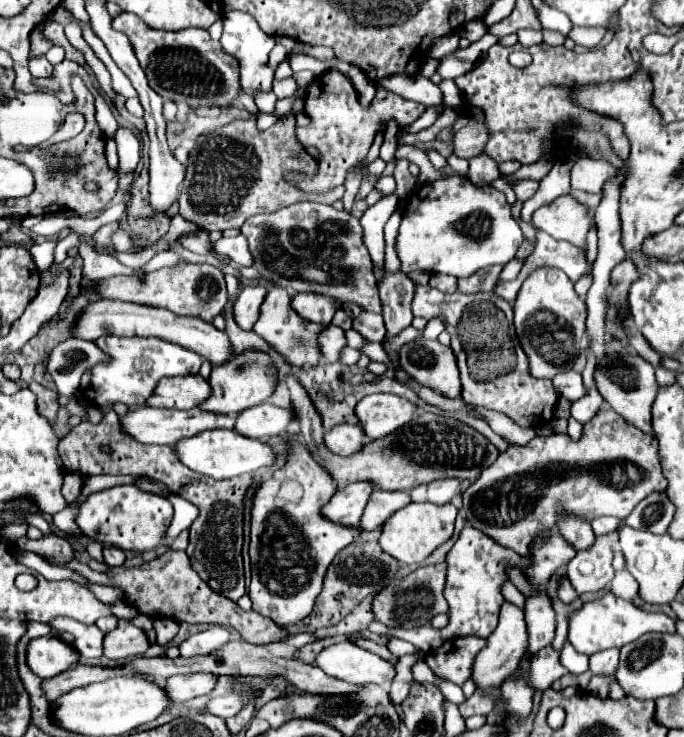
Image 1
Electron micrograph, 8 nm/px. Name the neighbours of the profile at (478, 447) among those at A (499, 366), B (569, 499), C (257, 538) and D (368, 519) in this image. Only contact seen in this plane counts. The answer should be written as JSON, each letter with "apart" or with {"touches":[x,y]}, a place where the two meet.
{"A":"apart","B":{"touches":[486,467]},"C":{"touches":[331,477]},"D":{"touches":[390,490]}}

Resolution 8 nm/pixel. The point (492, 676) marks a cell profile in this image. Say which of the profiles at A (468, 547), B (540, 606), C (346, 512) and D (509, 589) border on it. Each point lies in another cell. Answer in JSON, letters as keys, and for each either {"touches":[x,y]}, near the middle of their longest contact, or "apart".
{"A":{"touches":[497,620]},"B":{"touches":[526,629]},"C":"apart","D":{"touches":[513,603]}}

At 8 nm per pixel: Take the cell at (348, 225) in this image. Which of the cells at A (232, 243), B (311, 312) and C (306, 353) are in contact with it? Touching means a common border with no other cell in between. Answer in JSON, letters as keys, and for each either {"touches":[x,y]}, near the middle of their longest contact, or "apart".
{"A":{"touches":[248,248]},"B":{"touches":[319,293]},"C":{"touches":[283,287]}}

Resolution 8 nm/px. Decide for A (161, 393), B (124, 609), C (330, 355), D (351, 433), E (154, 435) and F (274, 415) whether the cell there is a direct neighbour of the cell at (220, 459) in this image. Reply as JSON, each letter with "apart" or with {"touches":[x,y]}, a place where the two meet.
{"A":"apart","B":"apart","C":"apart","D":"apart","E":{"touches":[202,430]},"F":{"touches":[247,436]}}

